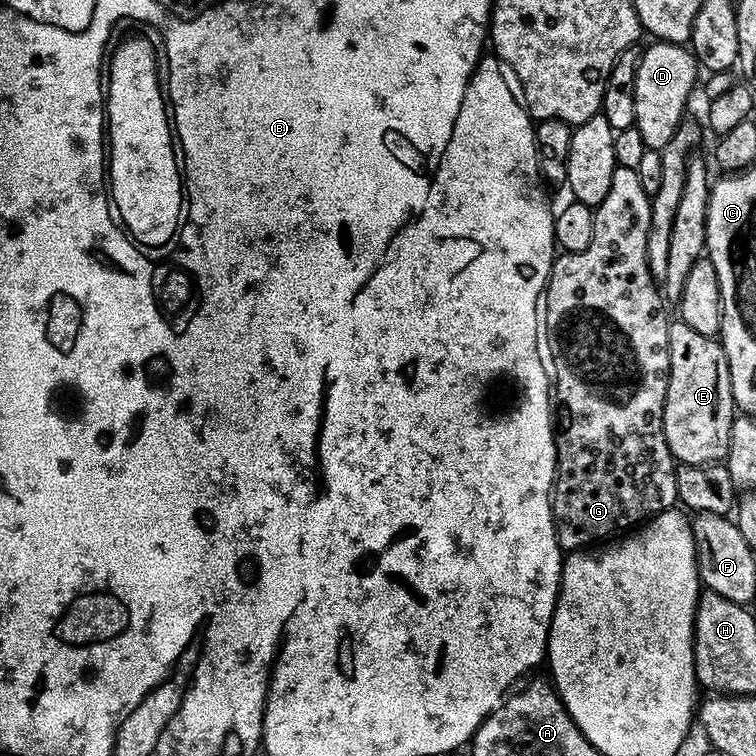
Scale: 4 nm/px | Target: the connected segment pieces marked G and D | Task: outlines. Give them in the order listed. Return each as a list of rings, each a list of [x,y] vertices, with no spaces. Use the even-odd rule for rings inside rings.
[[[617,167],[614,178],[610,178],[610,190],[606,198],[594,208],[594,239],[586,250],[575,254],[560,254],[553,259],[552,272],[548,276],[548,287],[542,293],[542,328],[546,333],[546,348],[552,351],[550,368],[554,373],[554,424],[556,433],[556,479],[552,490],[552,517],[556,527],[556,540],[565,553],[587,549],[595,540],[615,537],[625,530],[635,529],[659,512],[673,507],[676,499],[676,465],[664,433],[664,399],[670,374],[670,317],[664,313],[666,301],[652,279],[646,262],[646,238],[650,238],[652,198],[642,186],[642,178],[634,168]]]
[[[656,40],[641,51],[634,78],[635,128],[642,134],[645,149],[663,150],[674,134],[685,123],[684,107],[692,96],[696,84],[698,65],[695,56],[683,44]]]

